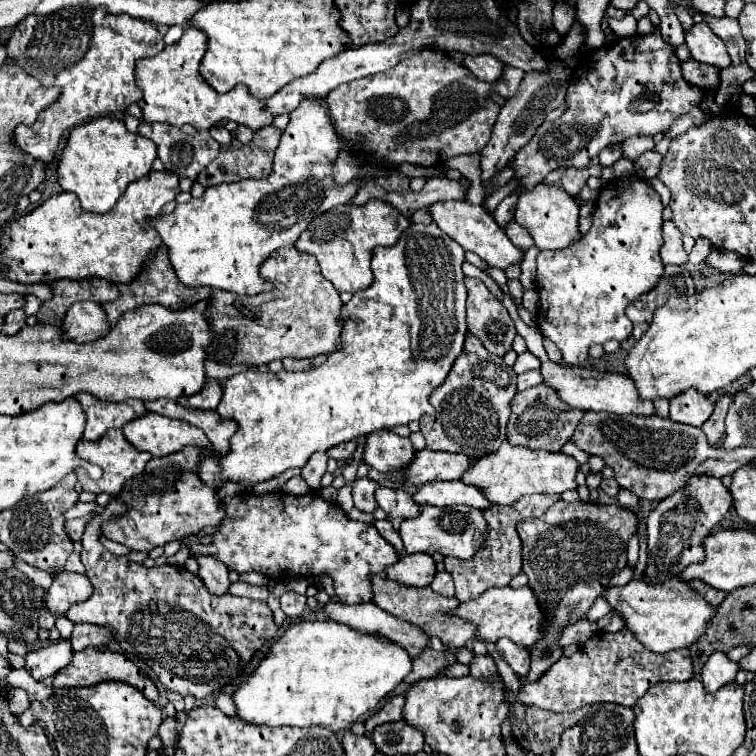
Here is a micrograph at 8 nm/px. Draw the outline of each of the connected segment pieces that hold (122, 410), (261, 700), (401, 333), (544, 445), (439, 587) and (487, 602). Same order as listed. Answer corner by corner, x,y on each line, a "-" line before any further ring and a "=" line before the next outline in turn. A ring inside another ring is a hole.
78,393
76,399
82,403
86,413
84,439
96,441
108,429
122,429
126,423
148,413
142,401
104,402
90,393
=
300,621
292,627
288,627
284,631
282,637
278,637
266,657
258,663
258,667
246,677
244,683
238,685
238,689
234,691
232,699
236,705
236,717
240,717
242,721
250,723
250,725
268,725
268,727
312,727
312,725
324,725
328,729
332,729
334,733
350,729
352,723
356,723
358,719
362,719
368,711
374,711
376,705
412,671
412,659
408,657
408,653
404,653
404,649
400,649
398,645
388,645
388,641
380,641
378,637
362,637
362,633
356,633
354,629
348,629
346,625
336,625
334,621
=
434,223
410,225
394,247
376,247
372,255
374,283
354,293
342,309
346,321
340,351
330,353
324,365
310,371
273,373
266,366
232,375
224,383
224,397
216,411
222,417
238,421
238,431
232,437
228,455
222,455
220,461
204,459
200,463
202,481
214,487
222,487
226,481
252,487
278,477
290,467
304,467
316,451
328,451
338,443
356,441
364,433
372,433
372,429
408,425
422,415
432,415
430,393
446,381
454,359
462,353
466,337
464,253
=
540,383
518,393
512,401
512,415
508,421
508,441
512,445
524,445
528,449
544,449
544,451
560,451
562,445
572,437
578,421
582,419
584,411
566,405
556,389
=
440,571
436,573
432,585
430,585
436,593
440,595
446,595
446,597
452,597
454,595
454,581
452,581
452,575
448,571
=
528,587
488,589
488,593
482,593
478,599
458,605
452,613
476,625
476,639
484,643
496,643
500,637
508,637
518,647
532,647
532,641
536,641
536,629
542,627
540,609
536,609
536,597
532,597
532,589

